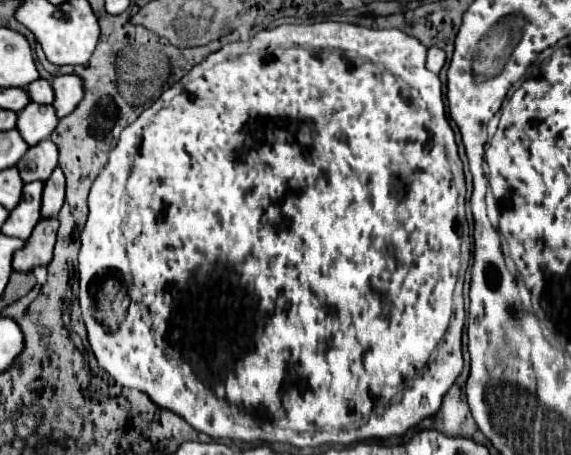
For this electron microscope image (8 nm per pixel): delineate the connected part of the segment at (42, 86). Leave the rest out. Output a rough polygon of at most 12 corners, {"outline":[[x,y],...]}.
{"outline":[[37,79],[27,87],[31,101],[51,105],[51,83]]}

